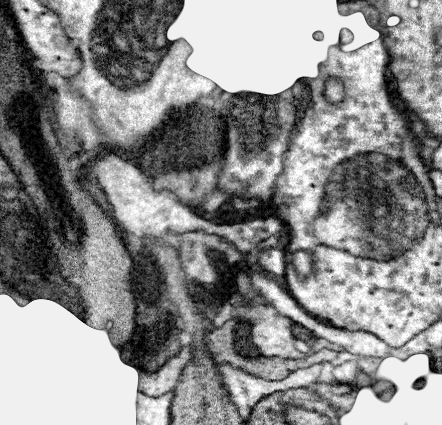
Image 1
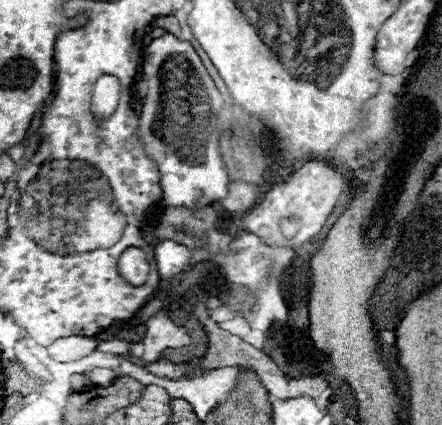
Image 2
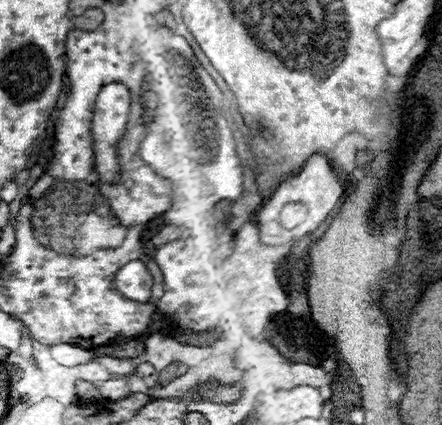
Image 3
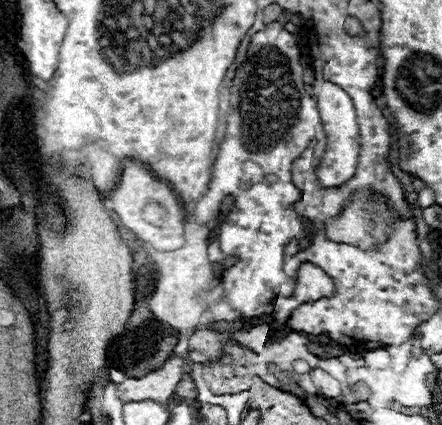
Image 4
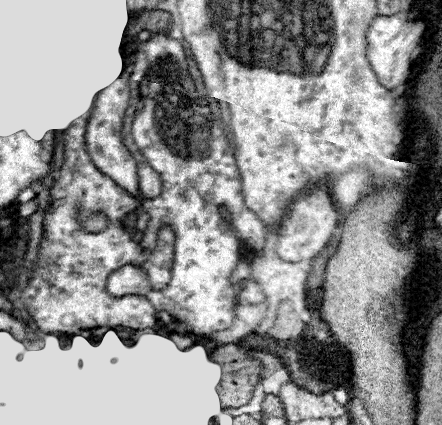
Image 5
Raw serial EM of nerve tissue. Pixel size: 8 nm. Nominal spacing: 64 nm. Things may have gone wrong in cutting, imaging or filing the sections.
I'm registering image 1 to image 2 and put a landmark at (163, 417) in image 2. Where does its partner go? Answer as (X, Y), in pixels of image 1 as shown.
(278, 417)

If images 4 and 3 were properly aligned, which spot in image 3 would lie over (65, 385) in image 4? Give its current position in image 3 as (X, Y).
(377, 381)

